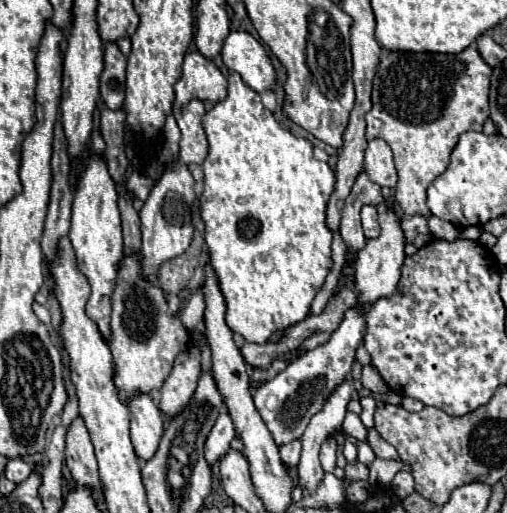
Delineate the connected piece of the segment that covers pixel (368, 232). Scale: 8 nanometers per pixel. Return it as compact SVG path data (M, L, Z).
M372 205L362 207L362 229L364 229L366 239L372 239L372 237L378 237L378 235L380 235L376 207L372 207Z

